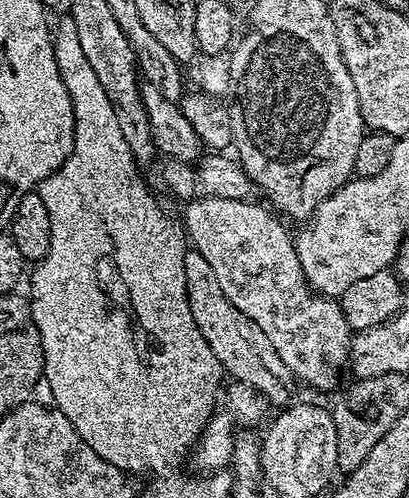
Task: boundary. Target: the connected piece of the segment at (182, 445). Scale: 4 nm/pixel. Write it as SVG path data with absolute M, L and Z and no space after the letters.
M62 16L57 19L52 30L54 40L54 55L60 68L60 80L64 80L64 88L68 88L68 96L72 100L74 113L74 147L64 164L52 176L48 176L36 187L40 200L44 200L44 208L48 208L50 221L50 247L45 258L29 271L30 322L33 329L38 331L44 348L44 382L50 385L50 394L54 397L53 405L68 420L72 420L72 428L80 432L80 440L96 456L104 456L108 464L116 464L116 468L126 471L131 476L138 474L155 474L158 478L170 478L174 469L182 462L182 457L190 450L190 445L202 437L202 429L210 423L210 416L215 409L214 393L224 379L222 366L212 356L212 348L208 348L208 340L204 340L204 332L196 328L196 320L192 320L192 312L188 308L188 292L184 284L184 256L188 249L187 239L183 231L158 207L158 202L152 195L146 194L138 173L140 167L134 161L132 152L120 133L120 124L116 124L116 112L112 112L112 104L108 104L108 96L104 96L104 88L100 88L100 80L96 80L96 72L92 72L92 64L84 56L80 48L80 35L76 33L76 24L70 17Z

